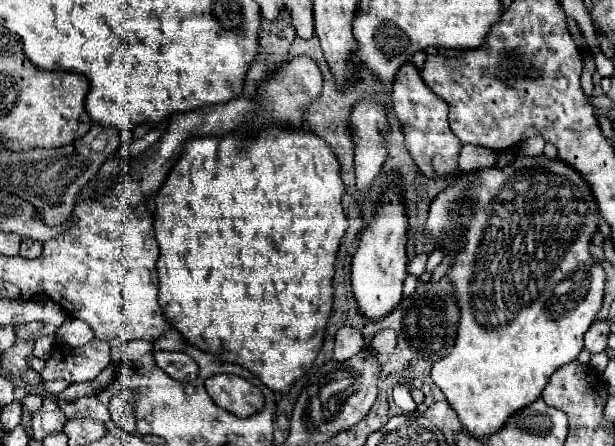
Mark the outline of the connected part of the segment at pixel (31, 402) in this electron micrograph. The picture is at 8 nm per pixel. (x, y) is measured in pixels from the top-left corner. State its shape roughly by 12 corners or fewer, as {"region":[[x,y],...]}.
{"region":[[36,393],[24,395],[26,411],[36,413],[42,407],[42,397]]}

